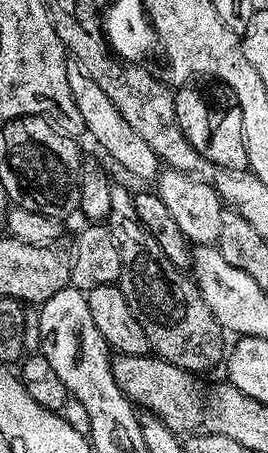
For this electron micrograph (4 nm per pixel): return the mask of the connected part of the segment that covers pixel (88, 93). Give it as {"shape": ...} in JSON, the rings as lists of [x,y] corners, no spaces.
{"shape":[[[68,63],[67,73],[69,74],[69,91],[73,94],[73,102],[77,102],[77,110],[81,110],[86,135],[88,137],[91,135],[103,147],[104,154],[102,155],[108,161],[109,159],[116,160],[129,175],[136,176],[139,180],[154,181],[161,171],[161,165],[157,154],[149,150],[145,138],[141,138],[141,134],[137,134],[137,130],[133,130],[133,126],[129,126],[125,118],[121,118],[121,110],[117,110],[117,106],[113,106],[113,102],[105,98],[105,90],[101,90],[101,86],[97,86],[97,82],[89,78],[89,74],[80,64]]]}

